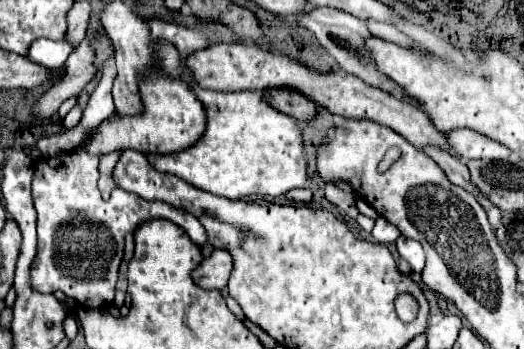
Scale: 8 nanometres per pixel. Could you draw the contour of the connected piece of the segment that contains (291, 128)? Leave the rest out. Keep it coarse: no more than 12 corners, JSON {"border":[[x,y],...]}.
{"border":[[199,89],[193,147],[147,155],[227,199],[305,187],[295,119],[263,91]]}

